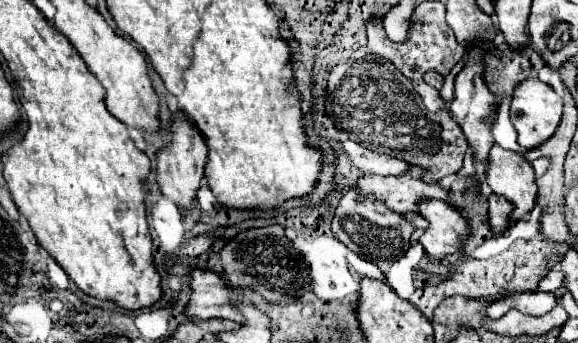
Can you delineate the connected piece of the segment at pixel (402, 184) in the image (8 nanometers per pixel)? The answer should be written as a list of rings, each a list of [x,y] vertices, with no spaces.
[[[410,165],[410,173],[402,173],[402,177],[382,177],[382,175],[362,175],[352,187],[358,189],[358,201],[366,197],[374,197],[384,201],[388,209],[396,213],[416,211],[416,203],[422,199],[442,199],[448,201],[448,191],[438,183],[424,183],[422,169],[418,165]]]

